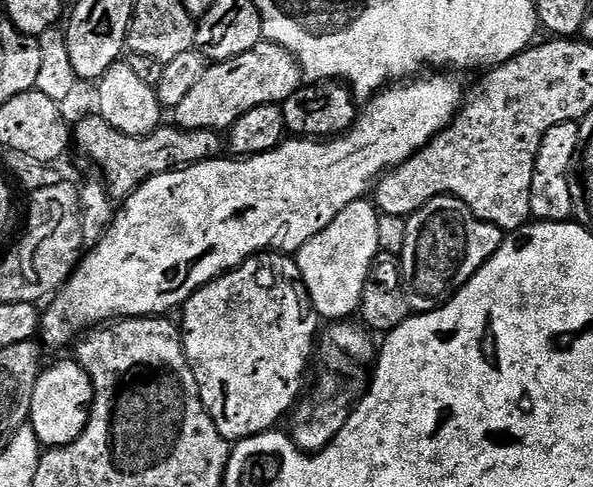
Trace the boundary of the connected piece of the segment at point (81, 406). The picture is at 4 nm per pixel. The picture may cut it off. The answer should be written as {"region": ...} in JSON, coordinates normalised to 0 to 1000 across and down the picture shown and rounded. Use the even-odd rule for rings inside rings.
{"region":[[[120,737],[110,739],[108,745],[93,745],[88,754],[74,752],[66,764],[52,809],[49,875],[67,912],[79,922],[115,918],[137,897],[137,889],[153,862],[153,834],[160,821],[153,768],[140,756],[138,745]]]}

